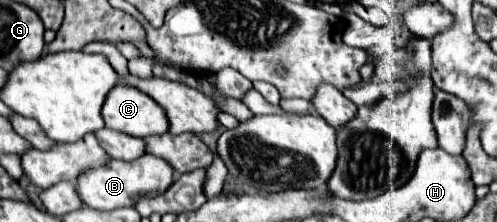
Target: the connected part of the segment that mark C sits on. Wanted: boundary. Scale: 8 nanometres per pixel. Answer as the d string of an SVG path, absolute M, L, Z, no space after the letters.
M118 83L106 97L102 117L106 127L132 137L150 137L168 131L166 113L140 89Z

